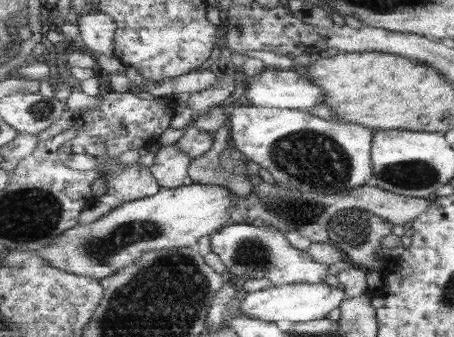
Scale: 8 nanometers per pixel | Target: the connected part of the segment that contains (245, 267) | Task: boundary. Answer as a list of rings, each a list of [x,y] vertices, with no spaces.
[[[261,223],[228,225],[212,235],[210,246],[226,266],[227,275],[235,284],[254,278],[267,278],[273,286],[317,284],[326,279],[329,271],[327,264],[319,263],[306,251],[293,247],[283,231]]]

